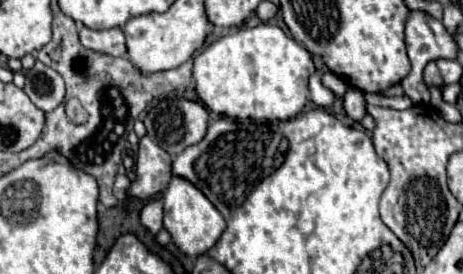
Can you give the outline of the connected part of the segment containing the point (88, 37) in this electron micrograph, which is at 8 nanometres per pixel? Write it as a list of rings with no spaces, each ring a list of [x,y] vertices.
[[[80,27],[78,35],[80,35],[82,47],[98,51],[100,55],[112,55],[112,57],[124,57],[126,55],[124,33],[118,27],[106,29],[106,31],[92,31],[88,27]]]

